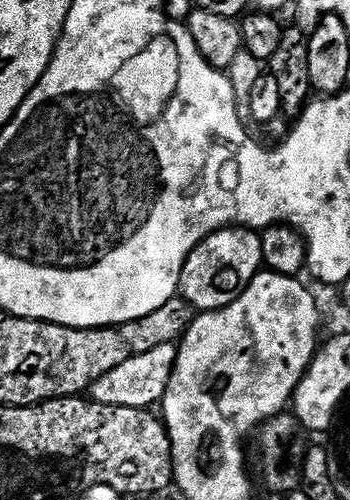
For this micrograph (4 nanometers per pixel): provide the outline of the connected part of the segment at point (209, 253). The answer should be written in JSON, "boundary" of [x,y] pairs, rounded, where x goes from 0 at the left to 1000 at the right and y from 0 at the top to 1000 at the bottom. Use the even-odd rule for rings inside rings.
{"boundary":[[[697,454],[631,458],[571,482],[557,502],[546,502],[517,544],[514,592],[563,622],[634,618],[717,568],[749,530],[746,478],[726,460]]]}

